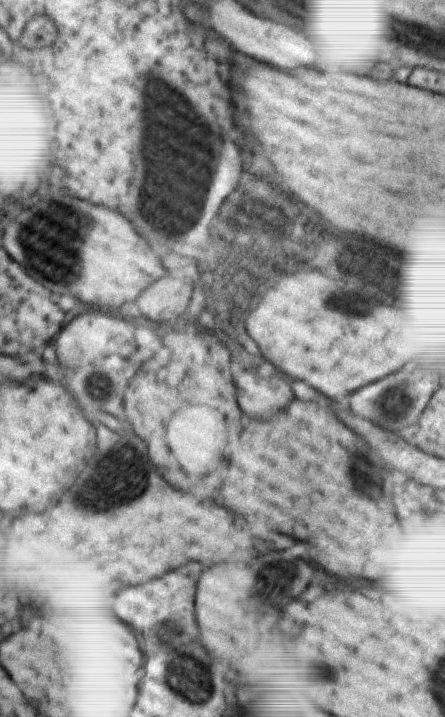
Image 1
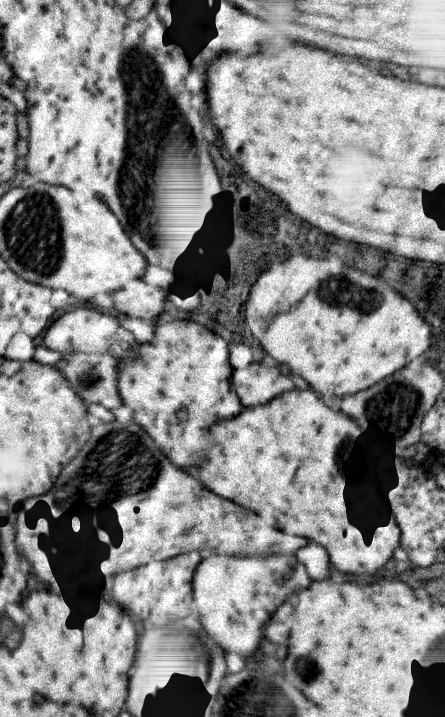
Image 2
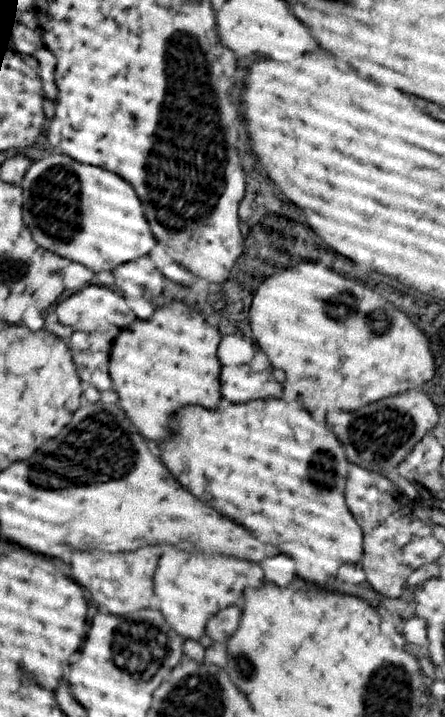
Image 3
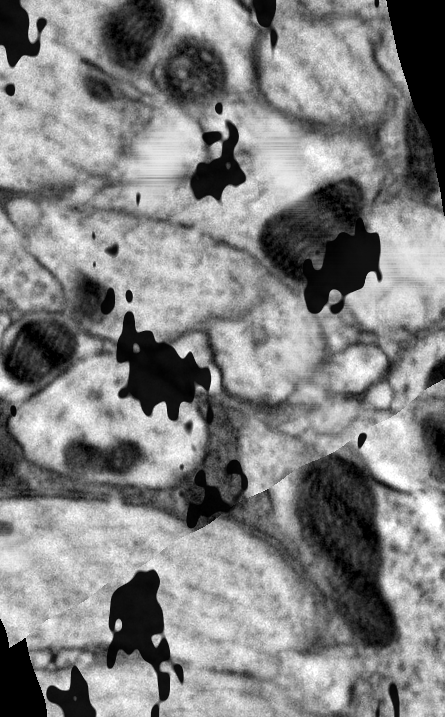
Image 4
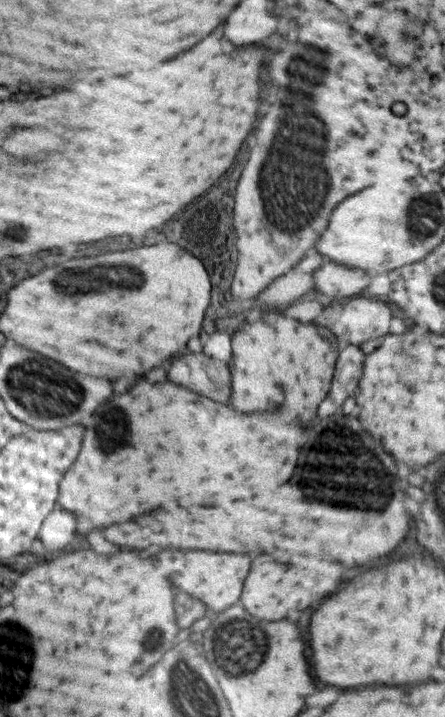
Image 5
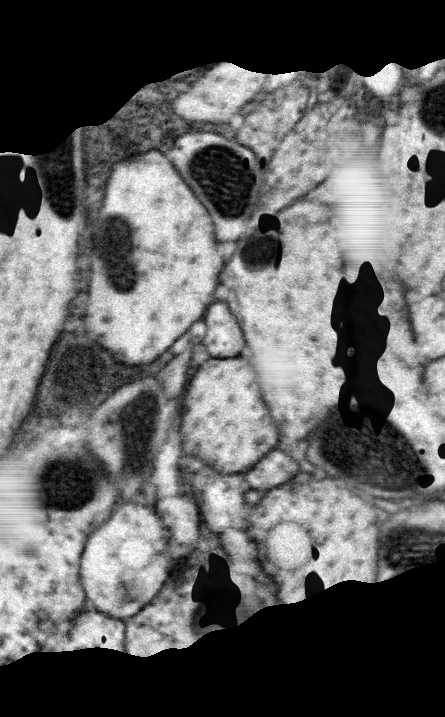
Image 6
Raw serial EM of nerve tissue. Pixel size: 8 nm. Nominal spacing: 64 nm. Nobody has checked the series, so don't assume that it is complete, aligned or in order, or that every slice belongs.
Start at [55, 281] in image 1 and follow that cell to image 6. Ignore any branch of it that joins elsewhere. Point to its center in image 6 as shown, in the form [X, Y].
[126, 561]

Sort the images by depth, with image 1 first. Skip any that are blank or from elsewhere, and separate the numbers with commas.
1, 2, 3, 4, 5, 6

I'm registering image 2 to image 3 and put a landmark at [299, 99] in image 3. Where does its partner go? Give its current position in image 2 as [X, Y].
[248, 88]

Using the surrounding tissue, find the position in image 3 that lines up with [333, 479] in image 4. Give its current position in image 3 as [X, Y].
[170, 205]

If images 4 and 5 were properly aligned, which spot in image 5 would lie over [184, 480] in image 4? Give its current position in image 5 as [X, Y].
[182, 249]

